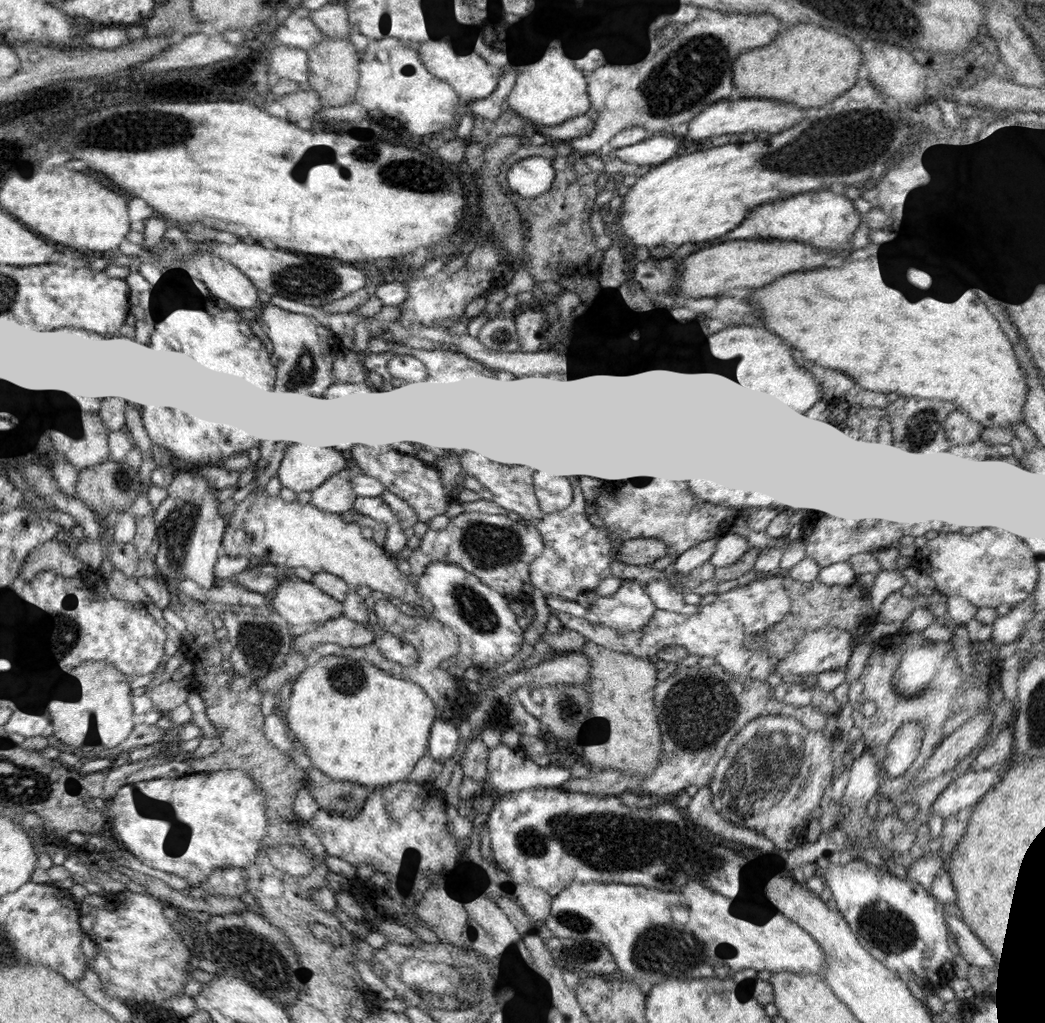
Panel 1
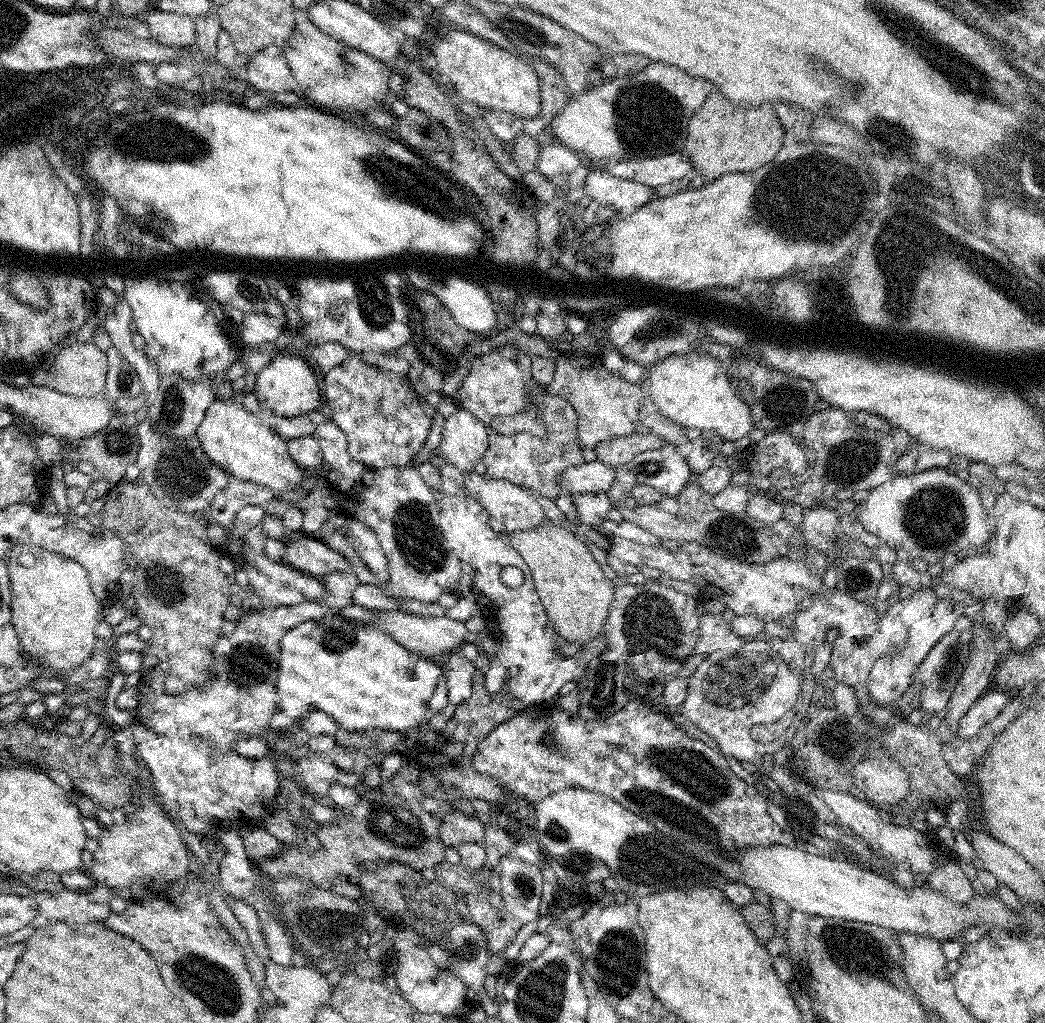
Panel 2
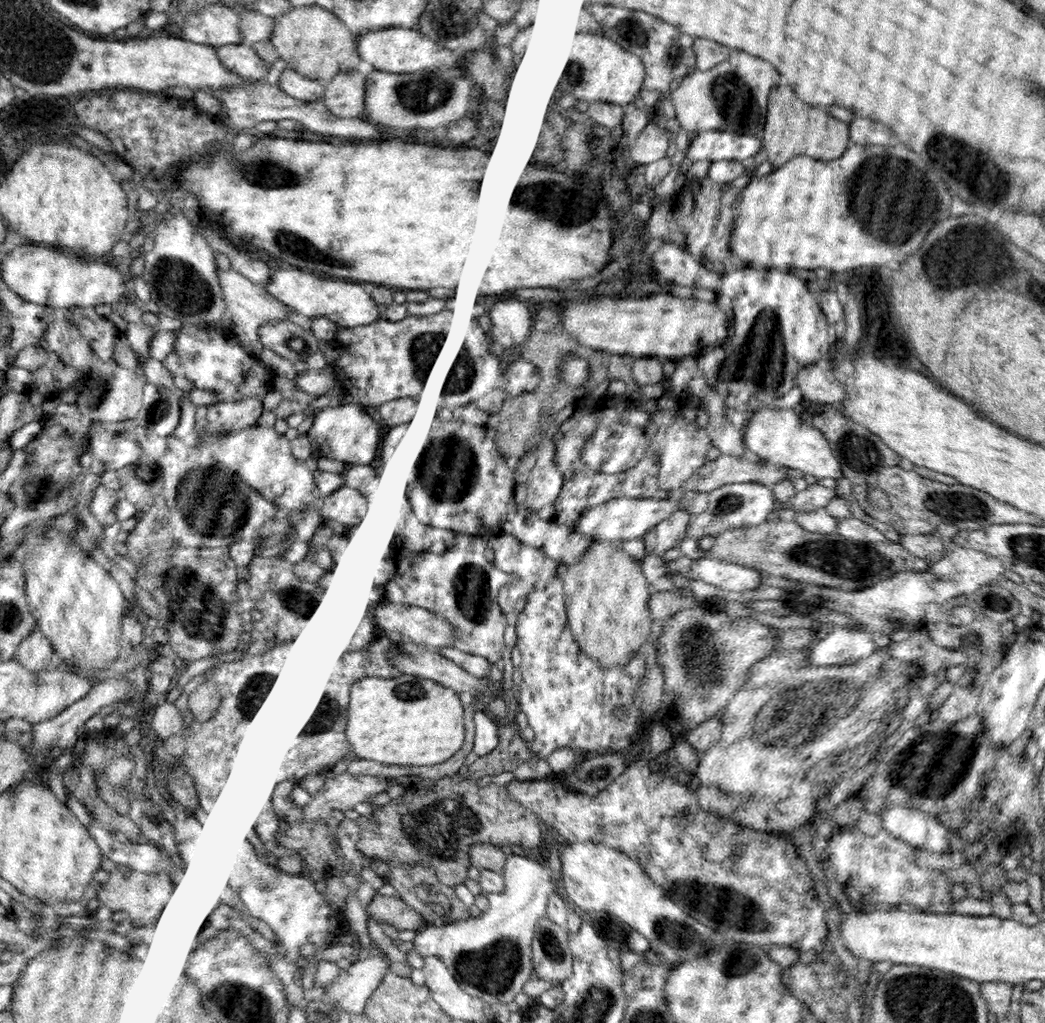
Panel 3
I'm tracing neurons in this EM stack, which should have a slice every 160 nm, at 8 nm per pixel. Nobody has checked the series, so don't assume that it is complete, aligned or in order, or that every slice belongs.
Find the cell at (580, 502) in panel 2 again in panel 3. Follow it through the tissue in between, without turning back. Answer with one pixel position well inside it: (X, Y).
(670, 533)

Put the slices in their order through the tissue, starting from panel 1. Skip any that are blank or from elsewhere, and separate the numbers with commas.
1, 2, 3

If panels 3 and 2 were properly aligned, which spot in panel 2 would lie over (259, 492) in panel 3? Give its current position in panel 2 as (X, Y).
(225, 454)

